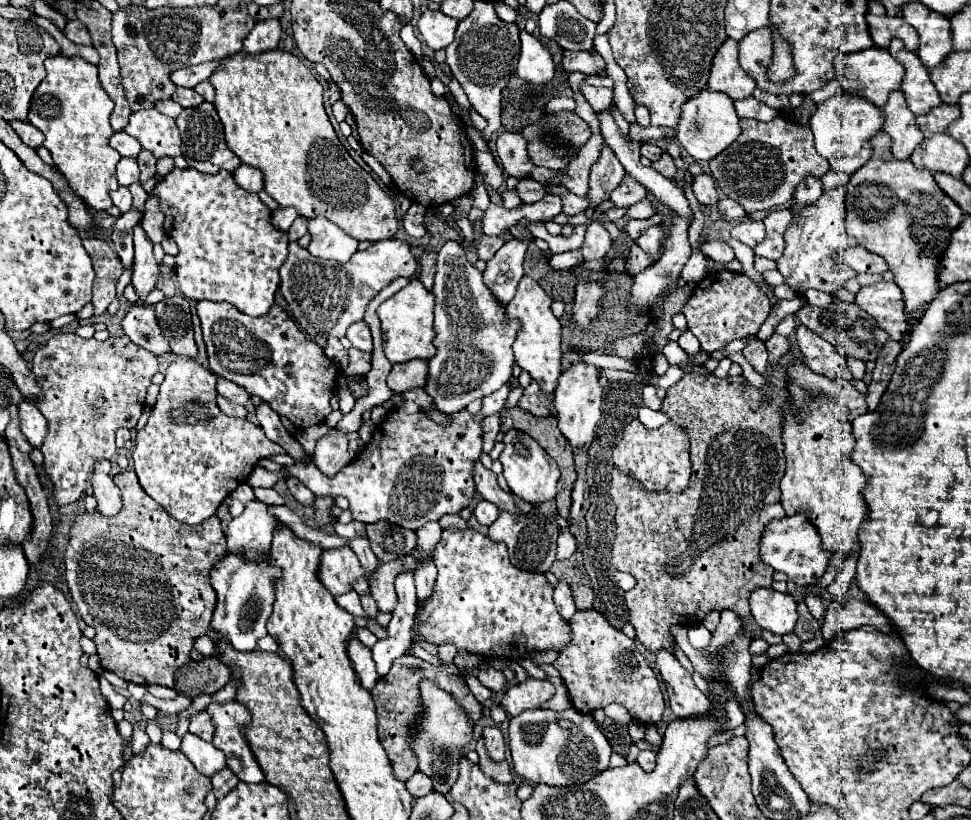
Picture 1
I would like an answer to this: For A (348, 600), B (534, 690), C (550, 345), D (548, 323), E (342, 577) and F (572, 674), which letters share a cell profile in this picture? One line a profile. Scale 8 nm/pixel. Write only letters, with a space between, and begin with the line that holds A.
A
B
C D
E
F

